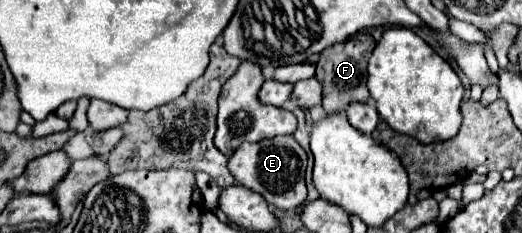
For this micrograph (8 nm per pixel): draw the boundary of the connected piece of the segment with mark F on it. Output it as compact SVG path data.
M358 32L358 34L350 36L346 42L334 44L334 46L322 50L320 60L316 64L316 78L320 80L320 84L324 88L322 106L324 106L326 114L346 110L346 106L350 102L370 102L370 92L366 88L366 80L368 80L366 68L368 68L368 58L370 58L374 46L376 46L376 42L374 42L372 34Z

